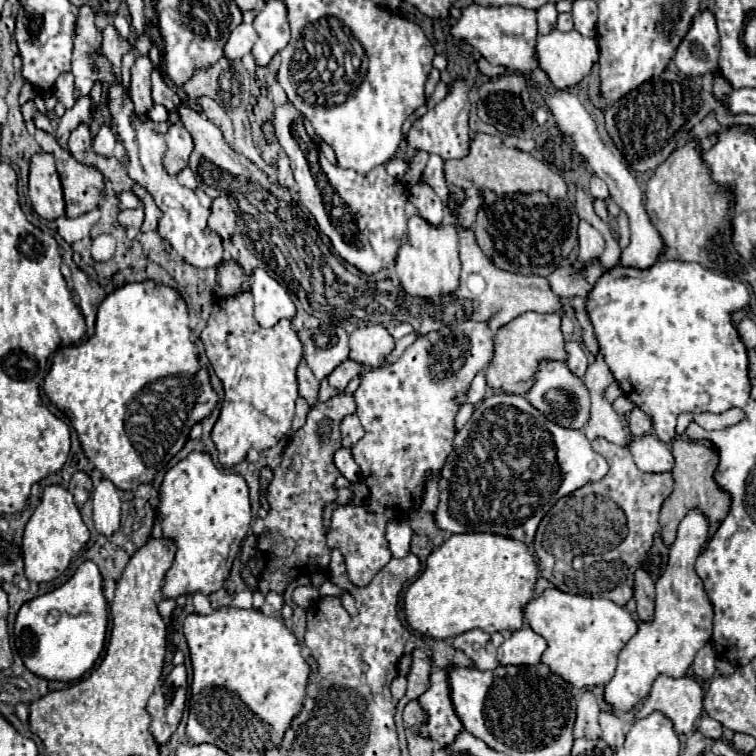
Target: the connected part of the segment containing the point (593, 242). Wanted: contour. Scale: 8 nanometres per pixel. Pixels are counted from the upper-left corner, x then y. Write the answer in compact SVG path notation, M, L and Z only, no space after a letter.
M579 222L579 262L591 262L599 258L605 250L603 236L587 222Z

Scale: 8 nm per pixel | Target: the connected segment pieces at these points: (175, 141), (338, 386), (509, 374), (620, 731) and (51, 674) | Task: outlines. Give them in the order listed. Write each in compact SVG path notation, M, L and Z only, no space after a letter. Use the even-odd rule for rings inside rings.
M181 122L173 124L167 130L167 152L165 152L165 170L175 176L179 174L183 168L187 168L189 162L189 154L193 152L193 142L189 132L183 128Z
M345 360L345 362L339 364L339 366L331 372L331 376L327 378L327 380L329 380L329 386L335 388L335 390L343 390L359 372L361 372L361 366L359 366L357 362Z
M525 312L513 318L509 324L501 326L493 336L495 356L485 370L487 386L493 390L503 390L509 394L525 394L533 384L533 374L537 370L539 360L565 360L567 352L563 348L565 338L561 334L561 318L557 314L537 314Z
M601 712L599 716L599 724L601 724L601 730L603 730L603 740L609 748L621 748L623 740L625 740L625 726L621 722L619 716L615 716L613 712Z
M83 562L75 574L51 594L43 594L25 602L17 614L13 638L23 664L45 676L45 680L73 682L93 668L103 646L107 632L107 600L103 596L103 578L95 562ZM55 612L57 622L47 624L45 616Z

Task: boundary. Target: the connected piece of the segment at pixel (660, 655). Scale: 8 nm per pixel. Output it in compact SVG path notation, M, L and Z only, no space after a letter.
M691 510L679 524L677 538L669 552L669 562L661 578L655 582L657 596L655 596L655 612L653 620L643 622L637 620L637 634L625 644L619 654L619 666L615 676L605 684L603 698L613 710L629 712L635 708L653 686L655 678L665 674L673 678L681 678L687 674L695 654L711 640L711 622L713 622L713 608L705 596L703 582L695 574L695 560L701 548L707 542L709 522L699 510Z

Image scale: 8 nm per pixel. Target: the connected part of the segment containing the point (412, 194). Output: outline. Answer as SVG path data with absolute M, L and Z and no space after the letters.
M419 182L409 190L409 202L419 210L419 216L433 226L443 222L443 204L431 186Z

